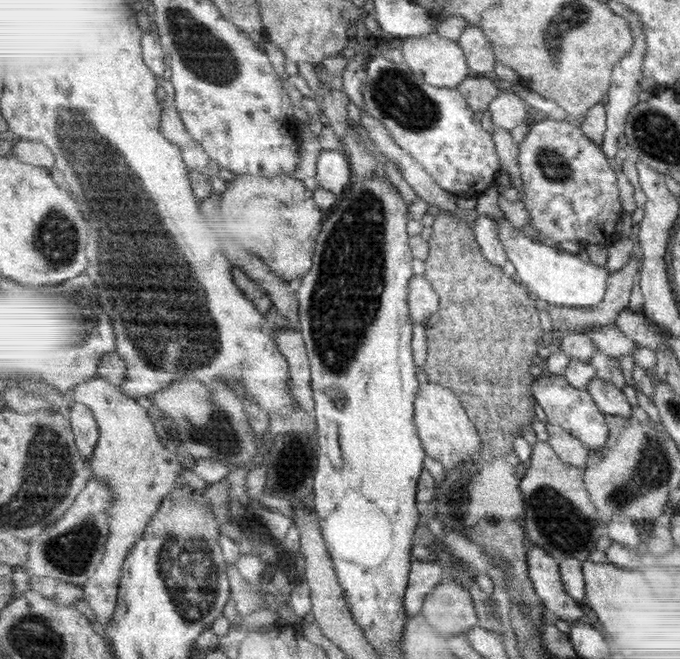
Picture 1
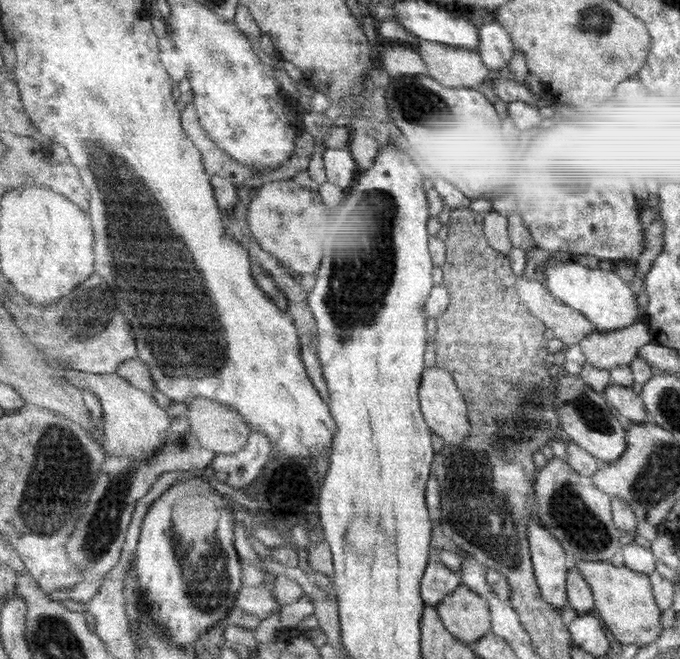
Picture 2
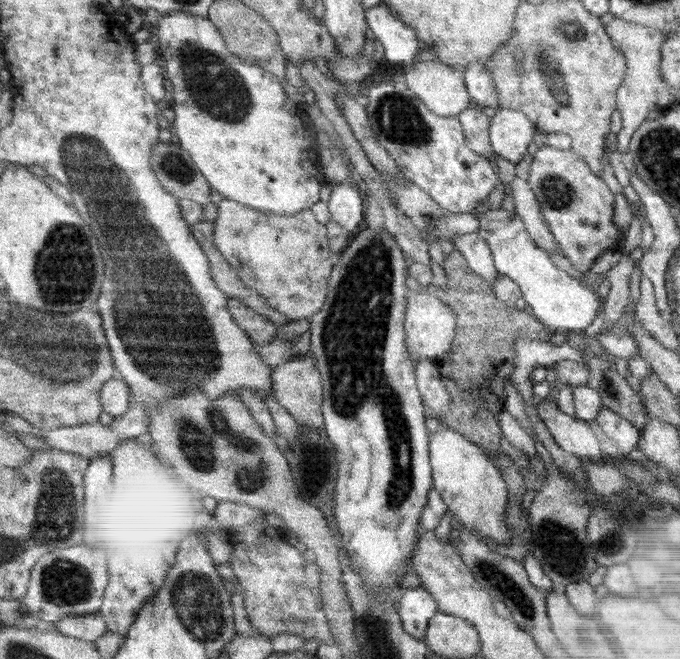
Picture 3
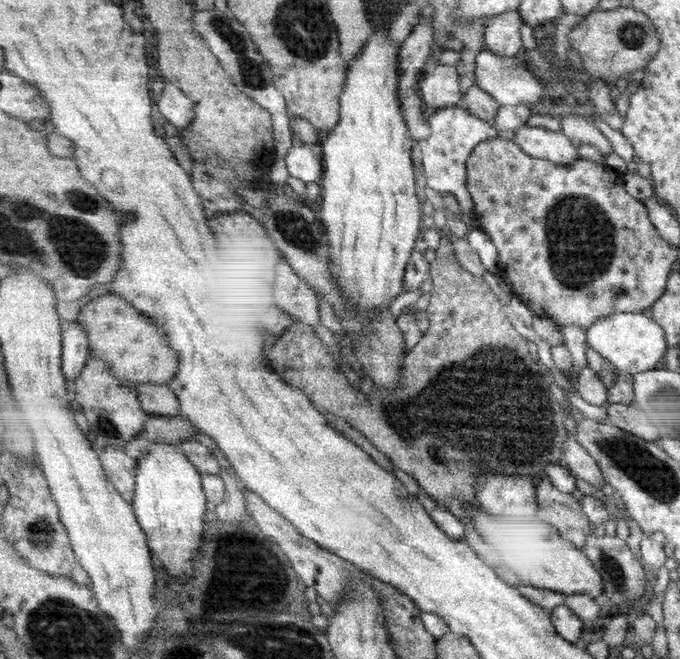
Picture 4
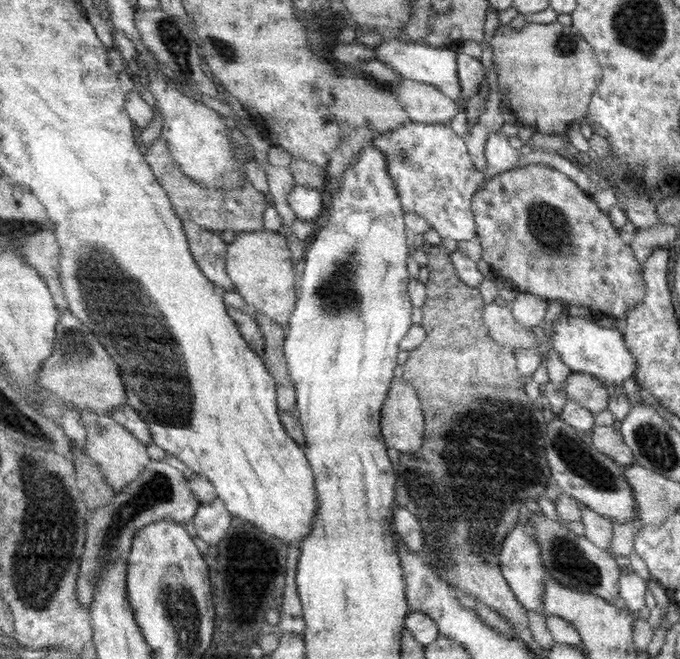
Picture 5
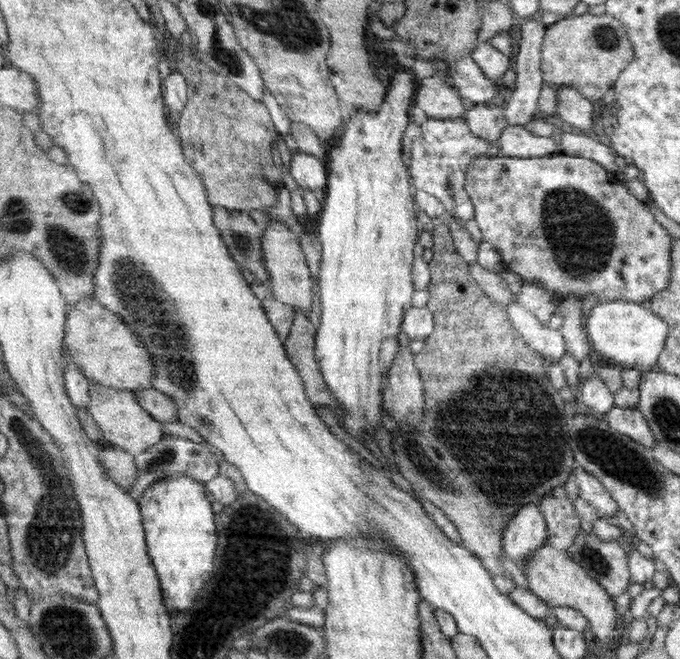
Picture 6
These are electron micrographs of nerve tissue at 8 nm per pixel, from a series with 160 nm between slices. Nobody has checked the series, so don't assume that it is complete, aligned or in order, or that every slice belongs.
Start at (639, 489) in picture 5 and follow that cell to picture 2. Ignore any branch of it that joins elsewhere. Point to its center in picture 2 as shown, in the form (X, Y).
(655, 472)

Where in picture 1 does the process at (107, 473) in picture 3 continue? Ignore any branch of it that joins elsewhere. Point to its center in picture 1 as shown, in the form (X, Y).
(87, 435)

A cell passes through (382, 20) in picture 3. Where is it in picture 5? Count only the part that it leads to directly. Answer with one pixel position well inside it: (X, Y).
(440, 67)

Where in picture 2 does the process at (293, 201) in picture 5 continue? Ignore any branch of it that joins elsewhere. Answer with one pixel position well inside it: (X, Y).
(341, 167)

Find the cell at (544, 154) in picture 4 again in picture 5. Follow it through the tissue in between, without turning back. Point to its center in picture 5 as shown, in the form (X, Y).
(502, 156)

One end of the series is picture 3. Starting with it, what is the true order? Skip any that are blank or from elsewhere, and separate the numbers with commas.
3, 1, 2, 5, 6, 4

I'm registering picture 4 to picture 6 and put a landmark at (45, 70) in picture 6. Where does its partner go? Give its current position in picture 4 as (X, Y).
(26, 74)

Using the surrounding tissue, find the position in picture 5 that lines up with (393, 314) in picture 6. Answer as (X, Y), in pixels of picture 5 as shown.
(381, 326)

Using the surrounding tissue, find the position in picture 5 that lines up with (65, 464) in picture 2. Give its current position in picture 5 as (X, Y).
(55, 517)

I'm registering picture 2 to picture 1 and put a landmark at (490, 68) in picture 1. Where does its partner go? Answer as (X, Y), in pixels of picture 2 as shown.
(504, 73)

